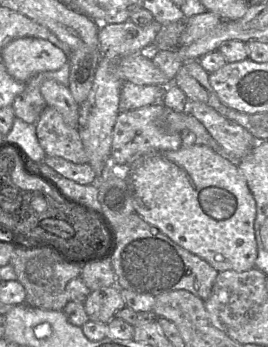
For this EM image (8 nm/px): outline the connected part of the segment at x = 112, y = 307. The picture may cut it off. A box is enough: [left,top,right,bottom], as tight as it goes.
[84,285,125,324]

